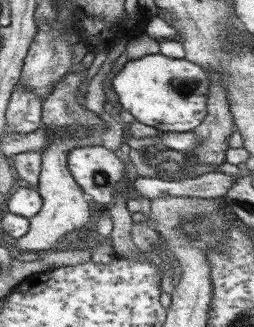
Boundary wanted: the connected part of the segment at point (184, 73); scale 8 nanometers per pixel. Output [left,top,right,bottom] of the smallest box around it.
[111,53,210,133]

